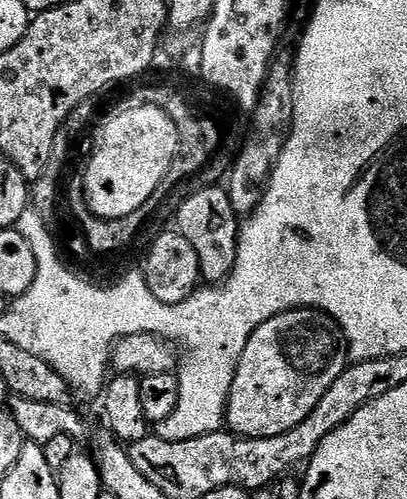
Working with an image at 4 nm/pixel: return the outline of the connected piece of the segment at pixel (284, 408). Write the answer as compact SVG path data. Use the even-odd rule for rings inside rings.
M312 308L284 310L271 320L259 324L243 348L243 356L235 368L235 380L229 389L229 406L225 410L225 420L232 433L243 438L270 438L291 432L311 412L315 404L327 396L327 388L339 380L347 365L347 347L341 333L341 325L330 314Z

